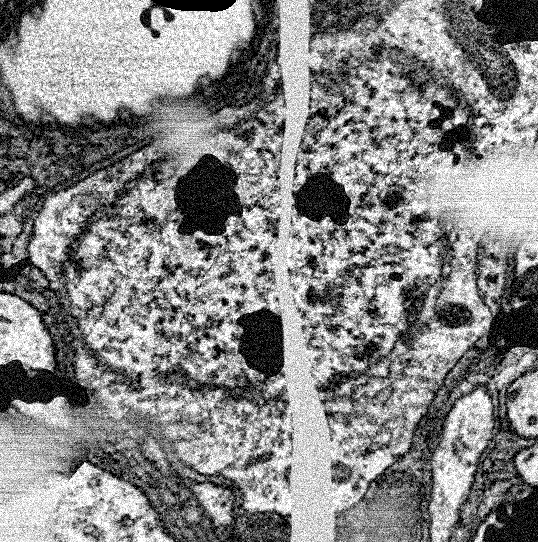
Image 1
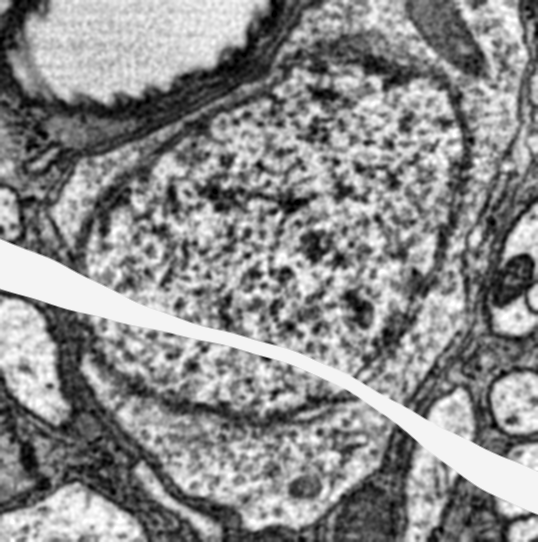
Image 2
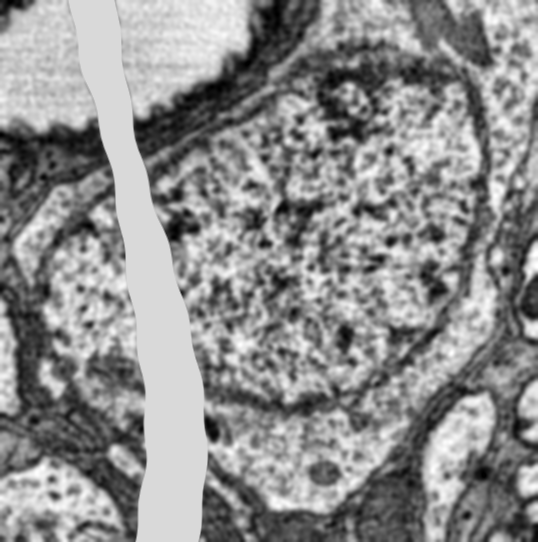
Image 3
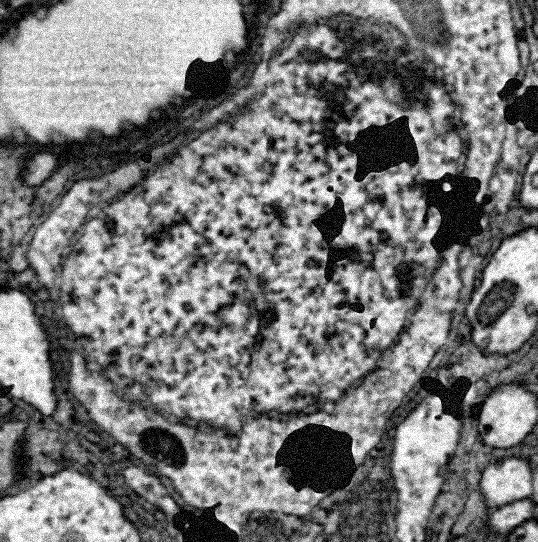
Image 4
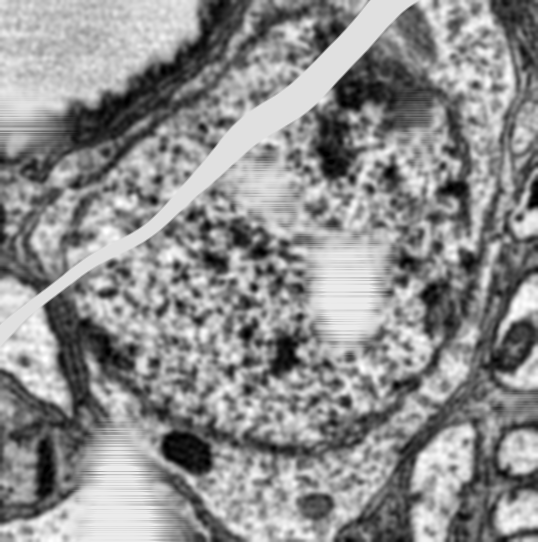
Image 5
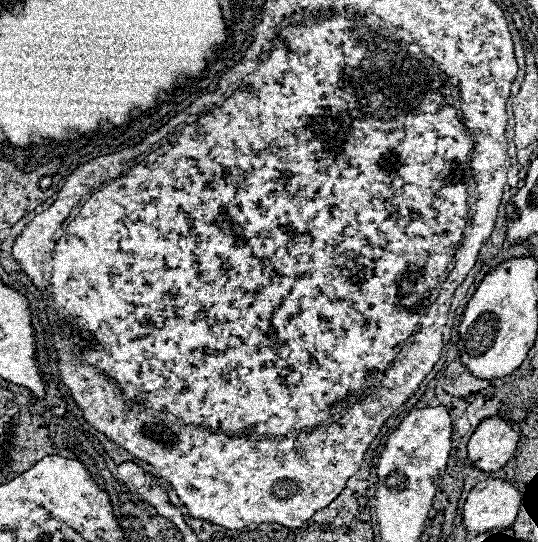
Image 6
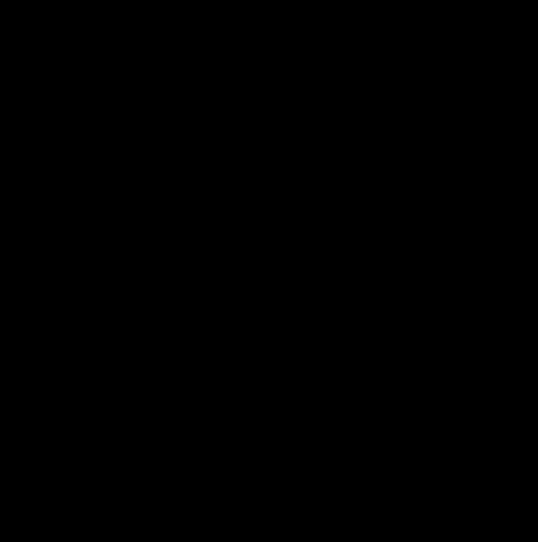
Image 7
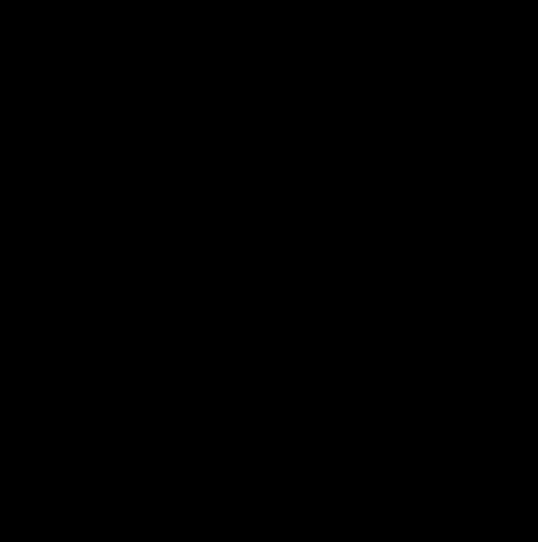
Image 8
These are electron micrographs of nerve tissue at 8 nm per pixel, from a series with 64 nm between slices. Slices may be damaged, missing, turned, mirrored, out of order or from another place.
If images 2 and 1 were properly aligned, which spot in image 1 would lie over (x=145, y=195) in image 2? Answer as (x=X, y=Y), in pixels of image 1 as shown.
(x=119, y=221)

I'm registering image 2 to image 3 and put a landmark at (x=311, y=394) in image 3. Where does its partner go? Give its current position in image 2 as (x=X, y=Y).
(x=290, y=409)

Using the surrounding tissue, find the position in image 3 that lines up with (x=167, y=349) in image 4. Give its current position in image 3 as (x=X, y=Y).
(x=200, y=325)

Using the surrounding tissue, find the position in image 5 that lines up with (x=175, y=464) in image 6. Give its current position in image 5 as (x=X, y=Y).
(x=200, y=482)

